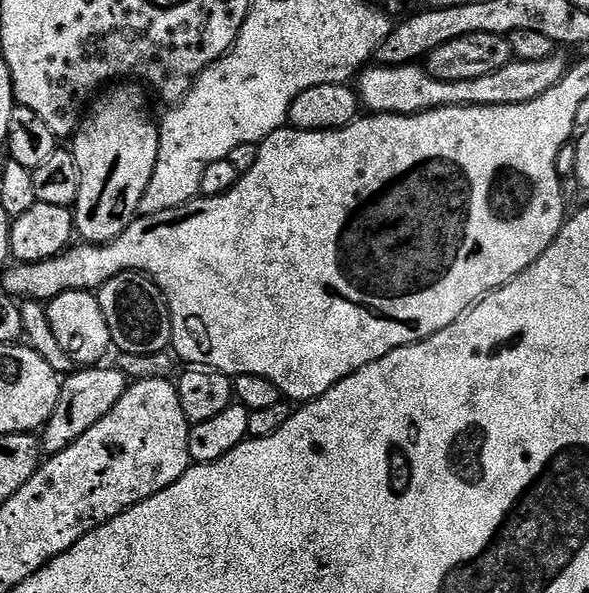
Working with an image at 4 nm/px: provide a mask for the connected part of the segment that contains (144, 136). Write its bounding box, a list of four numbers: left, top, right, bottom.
[70,85,160,244]

